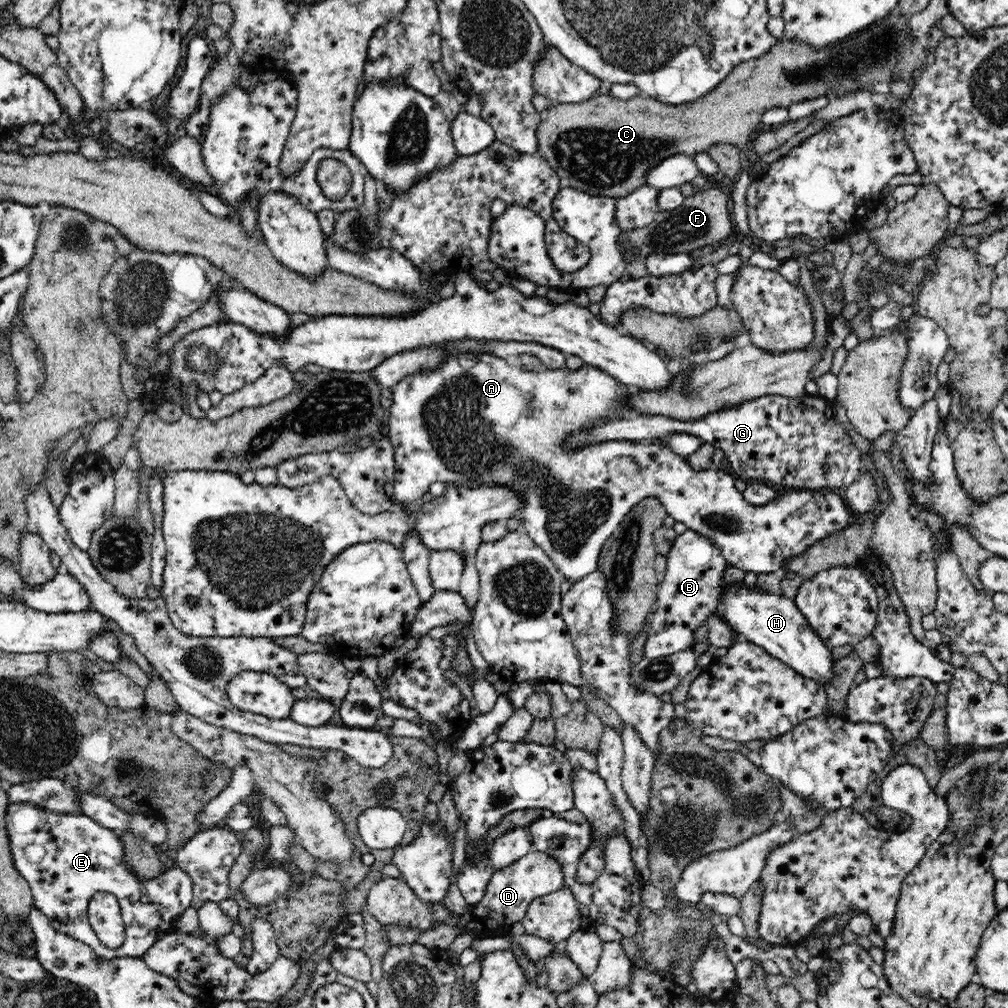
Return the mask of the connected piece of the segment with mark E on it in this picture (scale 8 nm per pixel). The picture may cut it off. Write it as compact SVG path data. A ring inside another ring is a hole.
M32 802L9 803L6 826L10 840L11 854L16 871L28 882L37 907L51 922L54 929L84 942L102 959L142 957L150 953L157 940L172 934L176 929L176 918L191 908L193 898L192 879L184 873L183 866L169 869L158 879L138 879L124 862L124 845L120 836L109 828L100 826L89 816L76 813L58 813L46 810ZM108 892L119 900L121 918L125 928L125 939L116 948L108 948L98 938L88 917L89 901L96 893Z

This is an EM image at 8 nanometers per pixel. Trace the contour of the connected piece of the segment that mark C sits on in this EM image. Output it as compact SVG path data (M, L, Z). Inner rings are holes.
M896 8L892 14L874 22L872 26L819 49L814 49L810 43L798 39L783 38L783 41L774 43L767 53L741 62L714 90L710 90L702 98L696 98L694 102L672 105L641 94L628 100L620 100L610 94L598 94L582 102L553 103L542 114L536 129L537 153L560 178L568 180L570 187L588 194L616 199L644 185L648 170L652 170L658 162L673 154L694 156L718 143L731 144L745 151L746 142L754 134L764 112L770 108L788 108L790 104L818 96L831 99L846 96L855 90L870 91L878 82L890 84L892 78L909 82L925 66L926 51L924 42L920 38L914 39L909 18L902 16Z

